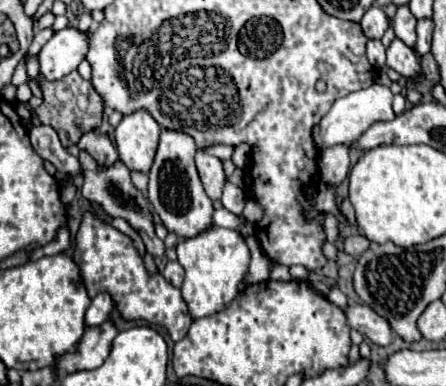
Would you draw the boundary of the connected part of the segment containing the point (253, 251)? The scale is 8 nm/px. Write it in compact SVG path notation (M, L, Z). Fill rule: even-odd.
M254 235L244 237L248 249L250 249L250 265L248 265L248 273L244 277L244 283L260 283L266 281L270 277L270 259L266 257L266 253L260 249L260 243L256 241Z

